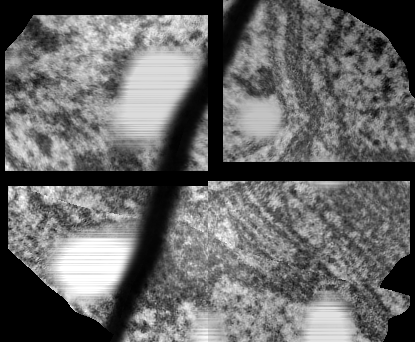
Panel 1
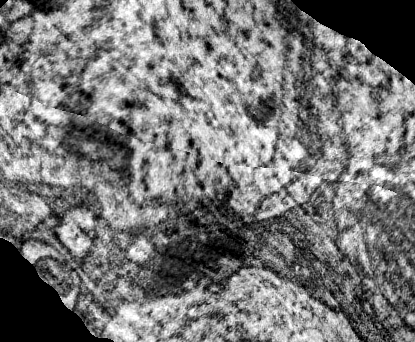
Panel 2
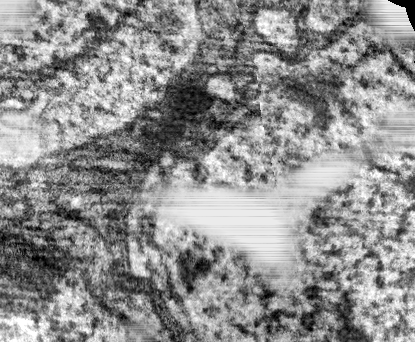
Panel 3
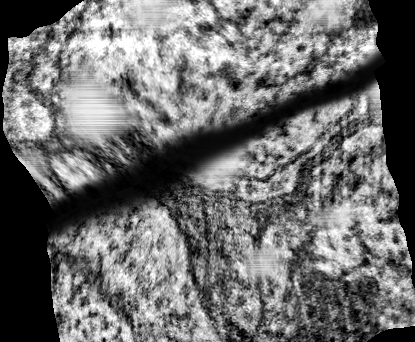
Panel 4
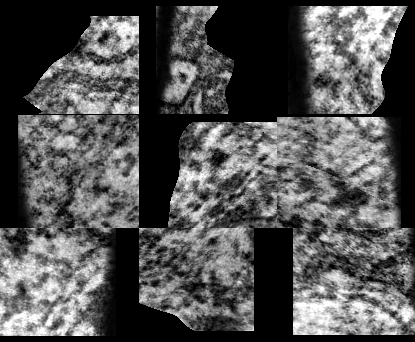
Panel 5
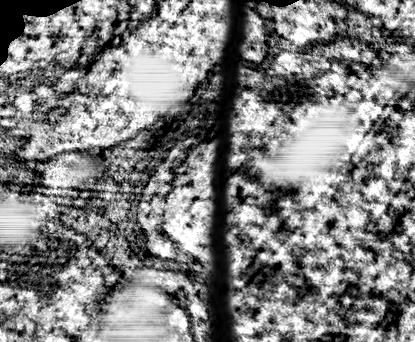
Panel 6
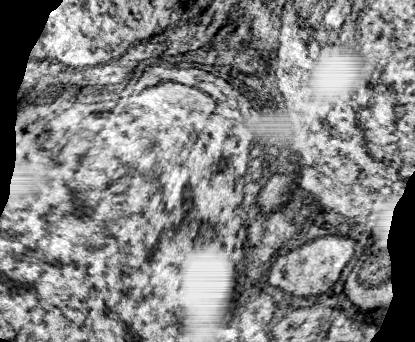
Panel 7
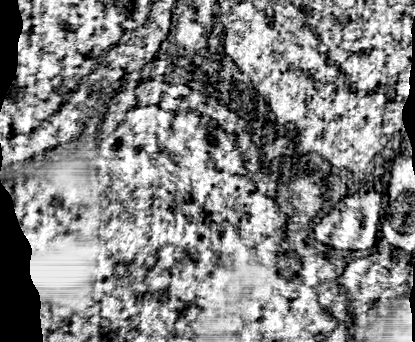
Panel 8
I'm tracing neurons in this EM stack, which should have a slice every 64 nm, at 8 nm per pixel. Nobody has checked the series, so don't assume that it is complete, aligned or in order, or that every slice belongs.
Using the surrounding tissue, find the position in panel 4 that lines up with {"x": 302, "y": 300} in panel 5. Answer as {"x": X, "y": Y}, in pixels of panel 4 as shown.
{"x": 299, "y": 152}

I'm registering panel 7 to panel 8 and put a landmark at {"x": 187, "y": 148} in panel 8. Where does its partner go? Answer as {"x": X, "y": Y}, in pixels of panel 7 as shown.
{"x": 210, "y": 131}

